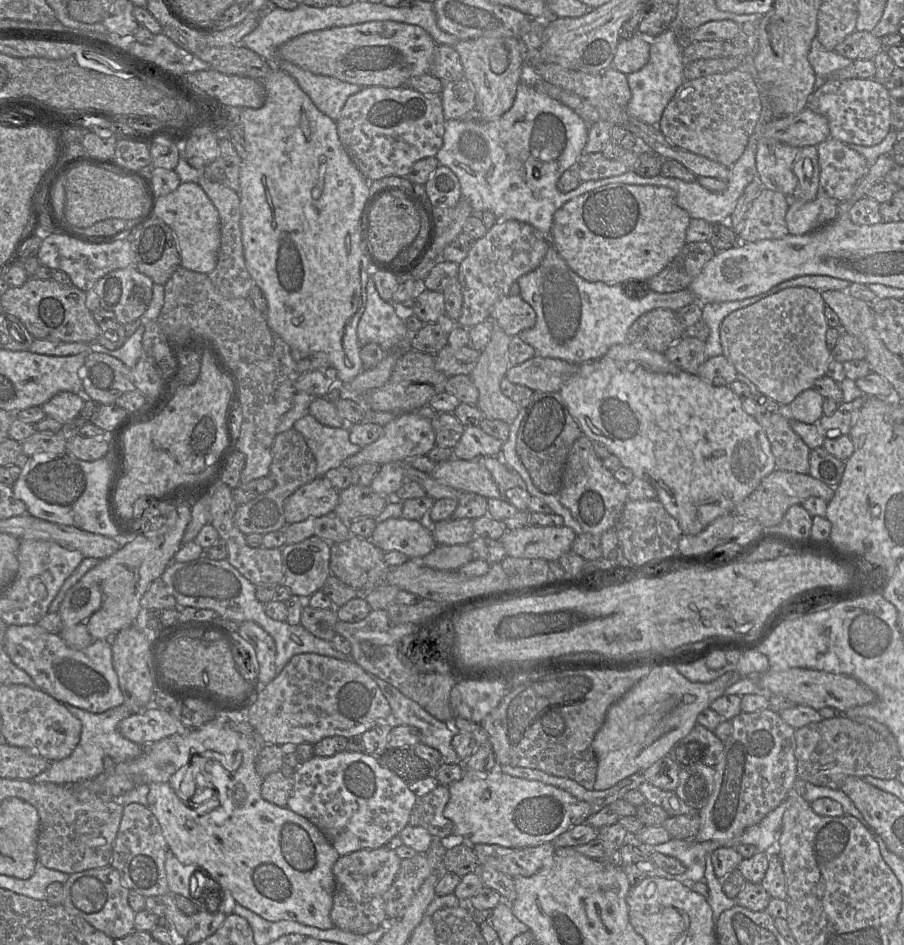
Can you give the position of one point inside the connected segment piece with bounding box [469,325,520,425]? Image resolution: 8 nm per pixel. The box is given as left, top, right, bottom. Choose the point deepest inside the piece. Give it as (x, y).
(493, 363)

